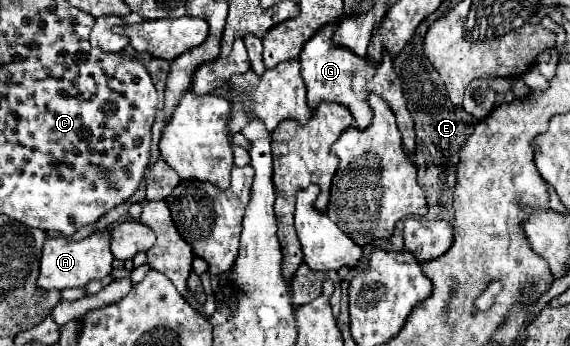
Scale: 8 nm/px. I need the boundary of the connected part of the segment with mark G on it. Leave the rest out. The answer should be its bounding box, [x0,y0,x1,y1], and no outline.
[299,21,415,155]

